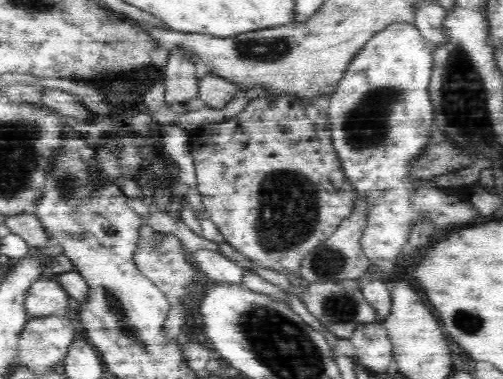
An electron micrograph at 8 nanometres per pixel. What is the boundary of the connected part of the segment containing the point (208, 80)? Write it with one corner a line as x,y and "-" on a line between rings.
208,73
203,79
198,79
198,92
196,96
206,106
221,108
227,105
236,95
239,85
227,80
221,75

